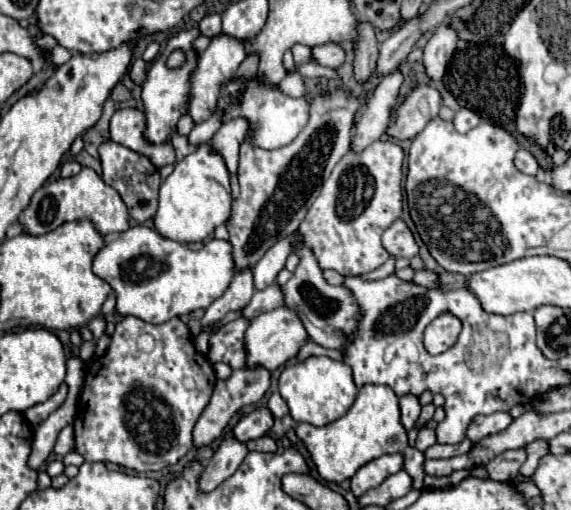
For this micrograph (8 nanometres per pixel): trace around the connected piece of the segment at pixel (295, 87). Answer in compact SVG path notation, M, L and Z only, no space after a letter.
M290 73L286 75L280 83L278 89L290 97L302 97L304 95L304 83L302 83L302 75L300 73Z

